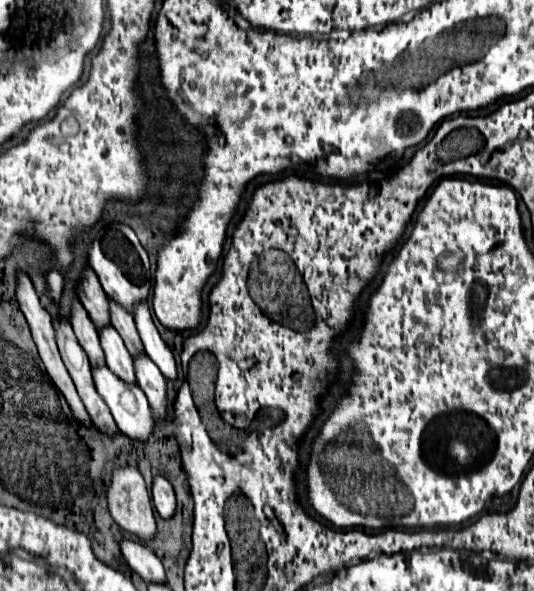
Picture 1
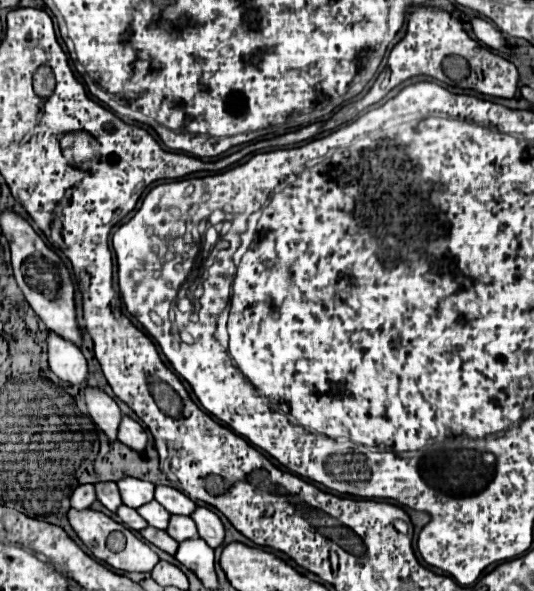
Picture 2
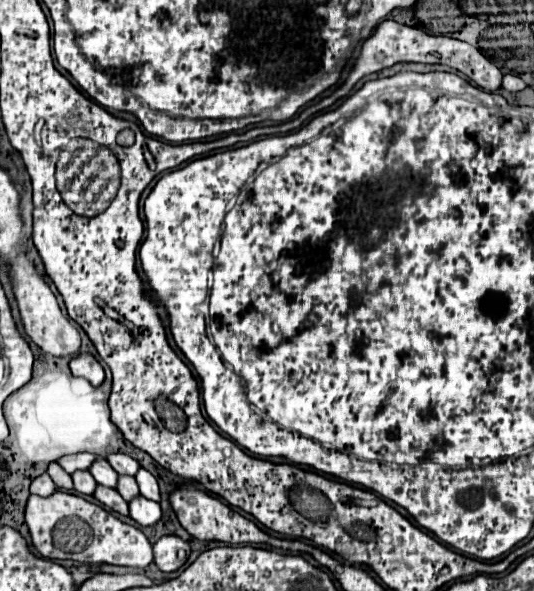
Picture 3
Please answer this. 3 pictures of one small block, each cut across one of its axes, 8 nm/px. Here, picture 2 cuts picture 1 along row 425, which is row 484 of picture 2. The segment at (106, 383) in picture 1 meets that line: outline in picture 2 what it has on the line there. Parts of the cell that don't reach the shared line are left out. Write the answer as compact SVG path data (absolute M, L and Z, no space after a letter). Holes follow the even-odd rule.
M126 476L116 482L122 502L130 508L140 508L146 502L154 500L154 484L146 484L146 480L138 480L134 476Z

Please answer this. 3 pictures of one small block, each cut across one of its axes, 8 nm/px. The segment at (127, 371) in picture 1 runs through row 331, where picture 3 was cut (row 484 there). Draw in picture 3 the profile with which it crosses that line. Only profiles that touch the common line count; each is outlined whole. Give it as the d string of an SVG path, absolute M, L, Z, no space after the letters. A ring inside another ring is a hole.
M96 456L96 460L94 460L92 466L88 468L88 472L94 476L94 480L96 480L98 484L116 488L118 472L114 472L114 468L110 468L110 464L106 464L106 460L104 460L102 456Z

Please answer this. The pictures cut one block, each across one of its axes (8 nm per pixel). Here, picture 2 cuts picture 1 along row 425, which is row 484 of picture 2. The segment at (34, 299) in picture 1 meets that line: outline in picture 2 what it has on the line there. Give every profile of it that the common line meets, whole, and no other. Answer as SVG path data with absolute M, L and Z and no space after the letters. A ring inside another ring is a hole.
M82 484L78 486L72 496L70 496L70 506L76 508L76 510L86 510L92 506L92 502L96 500L96 494L94 494L94 486L92 484Z

